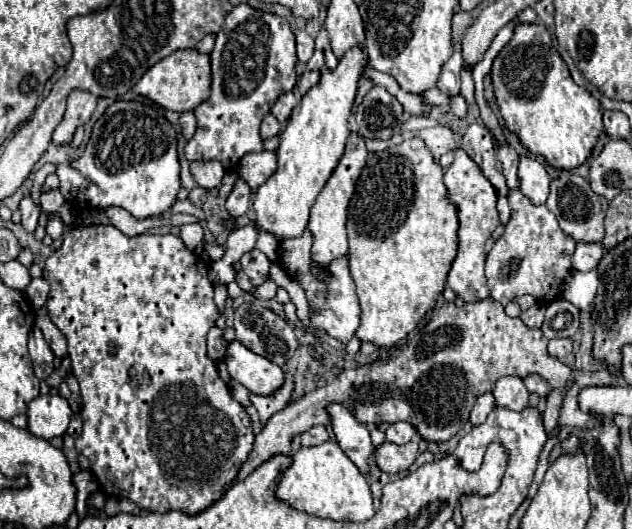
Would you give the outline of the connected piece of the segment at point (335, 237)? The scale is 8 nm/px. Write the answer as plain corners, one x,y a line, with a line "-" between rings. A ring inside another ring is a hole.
351,134
345,144
345,154
341,156
337,168
333,170
331,178
323,186
321,194
317,196
317,202
311,208
311,220
309,220
309,232
313,234
313,244
311,244
311,274
319,278
321,282
329,280
329,264
341,256
349,254
347,248
347,232
345,232
345,222
347,222
347,206
355,190
355,182
365,166
367,160
367,148
365,142
359,134

